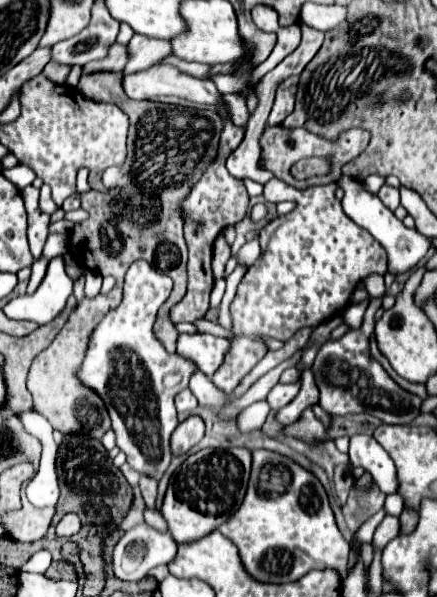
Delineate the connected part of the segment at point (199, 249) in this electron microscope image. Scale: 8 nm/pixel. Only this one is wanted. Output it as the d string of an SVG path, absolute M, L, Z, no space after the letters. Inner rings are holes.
M223 115L223 119L225 119L225 127L223 127L223 133L221 133L217 157L205 169L205 173L201 175L197 185L193 185L193 189L181 201L181 215L185 217L183 231L185 231L187 247L189 247L189 263L187 263L189 285L187 285L187 295L171 309L171 321L173 323L181 323L181 321L193 323L207 313L209 293L213 289L213 275L211 275L211 247L213 247L213 241L215 241L219 231L223 231L229 225L239 223L247 213L245 185L243 185L243 181L229 175L229 171L225 167L225 159L229 157L229 153L243 141L245 127L235 127L227 115Z

